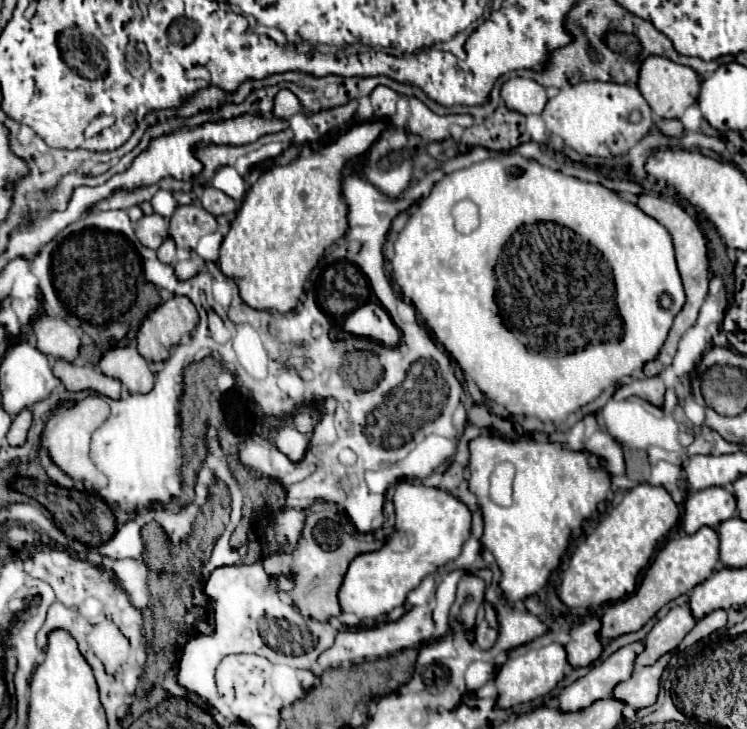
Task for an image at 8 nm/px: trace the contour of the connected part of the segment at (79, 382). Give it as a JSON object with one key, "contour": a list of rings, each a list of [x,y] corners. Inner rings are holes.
{"contour":[[[56,358],[52,364],[54,376],[68,388],[68,390],[94,390],[108,398],[120,398],[122,396],[122,384],[116,378],[110,378],[102,374],[100,370],[92,366],[80,366],[76,362],[66,362]]]}

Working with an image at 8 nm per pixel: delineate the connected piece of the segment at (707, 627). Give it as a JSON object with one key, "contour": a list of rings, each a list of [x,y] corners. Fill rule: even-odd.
{"contour":[[[714,610],[714,612],[710,612],[708,616],[704,616],[702,620],[696,622],[694,632],[692,632],[692,636],[690,636],[692,640],[686,638],[684,644],[694,644],[694,642],[698,642],[700,638],[706,638],[708,634],[720,630],[724,624],[726,624],[726,612],[724,612],[724,610]]]}

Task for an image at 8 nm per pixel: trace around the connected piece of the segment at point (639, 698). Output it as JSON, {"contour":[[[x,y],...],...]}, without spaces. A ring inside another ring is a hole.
{"contour":[[[676,651],[665,654],[654,666],[634,668],[632,676],[614,688],[614,698],[632,708],[646,708],[656,702],[660,676]]]}

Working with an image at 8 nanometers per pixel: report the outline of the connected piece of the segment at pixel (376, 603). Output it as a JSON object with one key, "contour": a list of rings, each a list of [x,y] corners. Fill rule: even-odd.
{"contour":[[[400,480],[394,490],[394,506],[398,530],[408,530],[414,536],[414,544],[404,552],[394,552],[390,546],[382,546],[380,550],[360,554],[350,562],[338,598],[342,610],[356,614],[358,618],[376,618],[402,606],[406,594],[414,590],[422,578],[454,560],[470,536],[470,510],[440,488]],[[446,514],[460,514],[460,518]]]}

